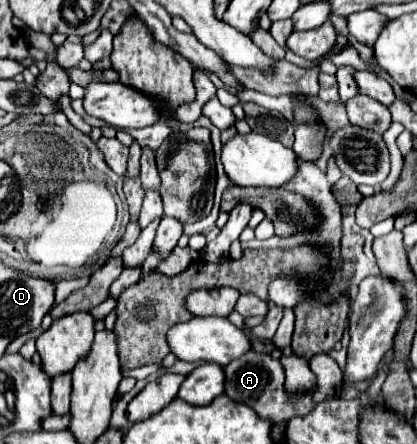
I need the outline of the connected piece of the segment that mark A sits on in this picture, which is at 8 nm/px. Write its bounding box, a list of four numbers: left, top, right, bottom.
[224,349,314,423]

